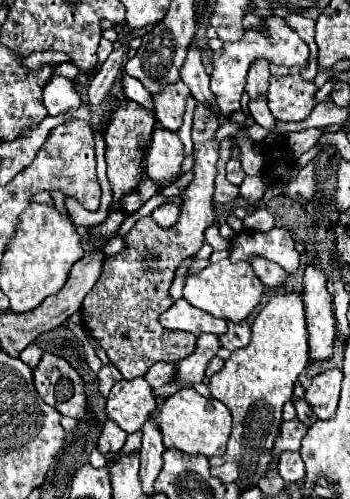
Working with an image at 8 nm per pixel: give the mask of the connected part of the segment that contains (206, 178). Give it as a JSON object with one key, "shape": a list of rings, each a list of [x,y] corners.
{"shape":[[[197,103],[195,117],[193,117],[193,157],[195,157],[195,167],[193,167],[193,181],[189,183],[187,191],[183,193],[183,205],[181,205],[181,215],[179,221],[163,229],[159,227],[151,217],[139,219],[133,229],[125,235],[125,249],[113,257],[105,257],[101,277],[95,283],[95,287],[87,293],[83,305],[81,305],[81,317],[83,317],[83,327],[89,331],[89,335],[99,341],[99,345],[105,349],[109,355],[111,363],[121,371],[123,379],[135,379],[139,375],[145,375],[151,365],[157,361],[167,361],[175,363],[185,357],[189,357],[195,351],[197,337],[193,333],[179,333],[179,331],[169,331],[159,323],[159,315],[167,311],[175,301],[169,295],[169,287],[175,279],[175,271],[179,269],[181,261],[191,259],[197,255],[201,245],[205,243],[205,229],[209,229],[215,223],[215,207],[213,207],[213,193],[215,193],[215,175],[217,175],[217,159],[219,159],[219,141],[215,139],[215,131],[219,129],[219,113],[209,105],[209,103]]]}

